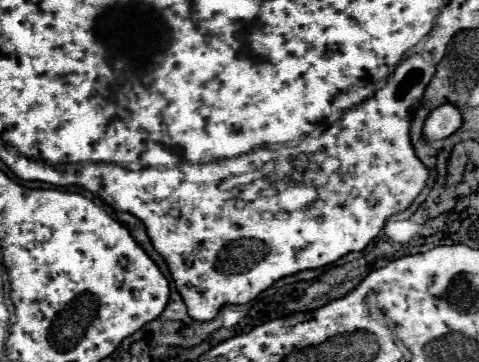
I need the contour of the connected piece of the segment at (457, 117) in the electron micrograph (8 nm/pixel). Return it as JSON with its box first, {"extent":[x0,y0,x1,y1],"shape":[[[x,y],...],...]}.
{"extent":[422,104,462,142],"shape":[[[442,104],[426,118],[422,126],[422,138],[426,142],[436,142],[454,134],[460,126],[462,126],[460,110],[452,104]]]}

